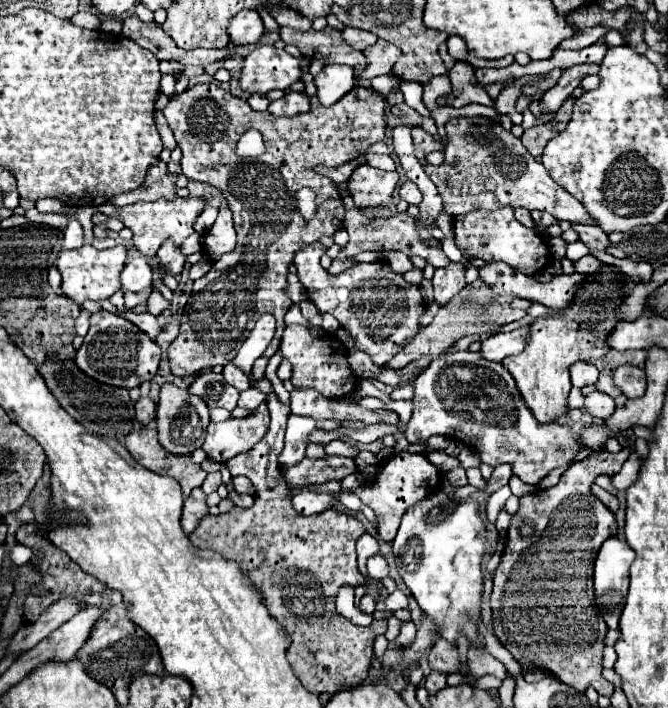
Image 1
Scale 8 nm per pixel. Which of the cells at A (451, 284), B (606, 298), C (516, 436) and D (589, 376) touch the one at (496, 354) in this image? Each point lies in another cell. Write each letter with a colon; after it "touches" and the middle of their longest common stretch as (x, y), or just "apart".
A: apart
B: touches (521, 350)
C: touches (487, 358)
D: apart

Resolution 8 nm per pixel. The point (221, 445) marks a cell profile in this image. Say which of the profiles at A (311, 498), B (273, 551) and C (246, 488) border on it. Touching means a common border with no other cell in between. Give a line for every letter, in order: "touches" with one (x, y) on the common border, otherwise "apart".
A: apart
B: touches (260, 439)
C: apart

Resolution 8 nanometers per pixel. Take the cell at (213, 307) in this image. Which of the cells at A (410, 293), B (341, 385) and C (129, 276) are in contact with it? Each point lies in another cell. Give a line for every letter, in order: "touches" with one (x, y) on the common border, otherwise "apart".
A: touches (300, 249)
B: touches (282, 334)
C: apart

